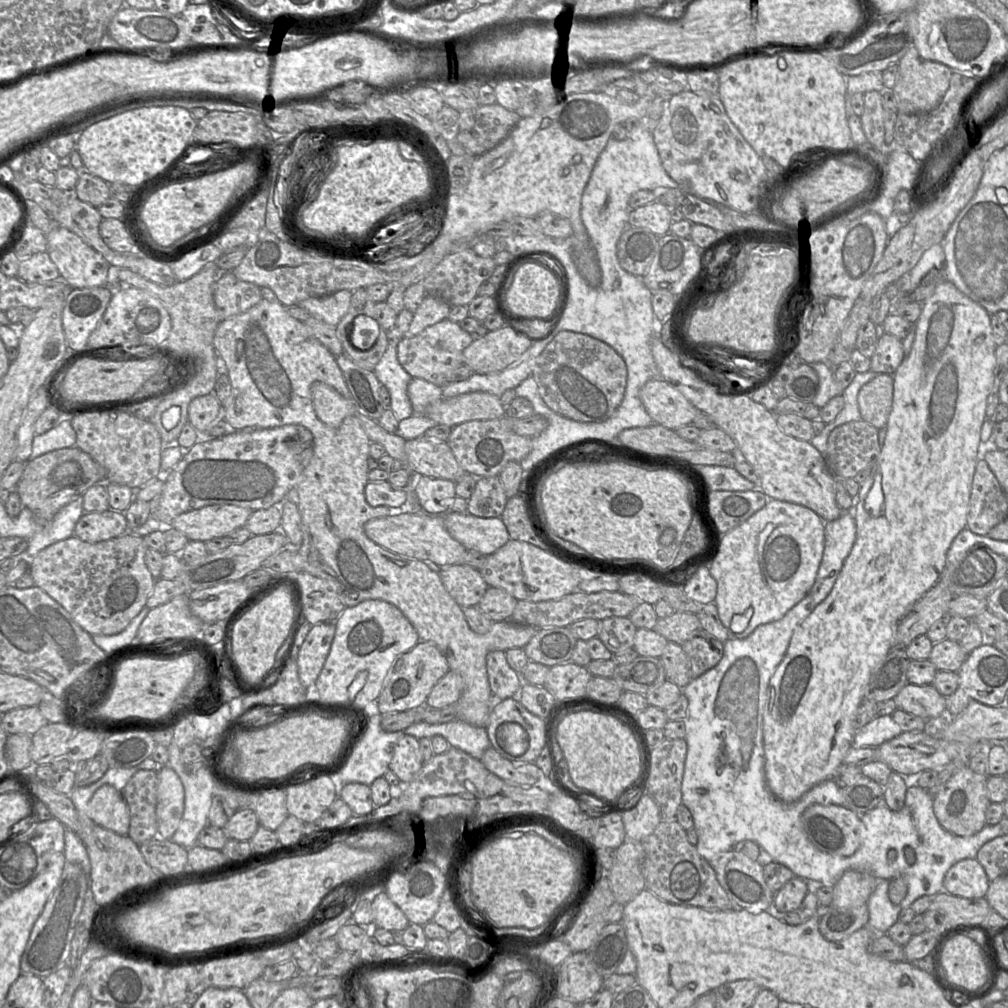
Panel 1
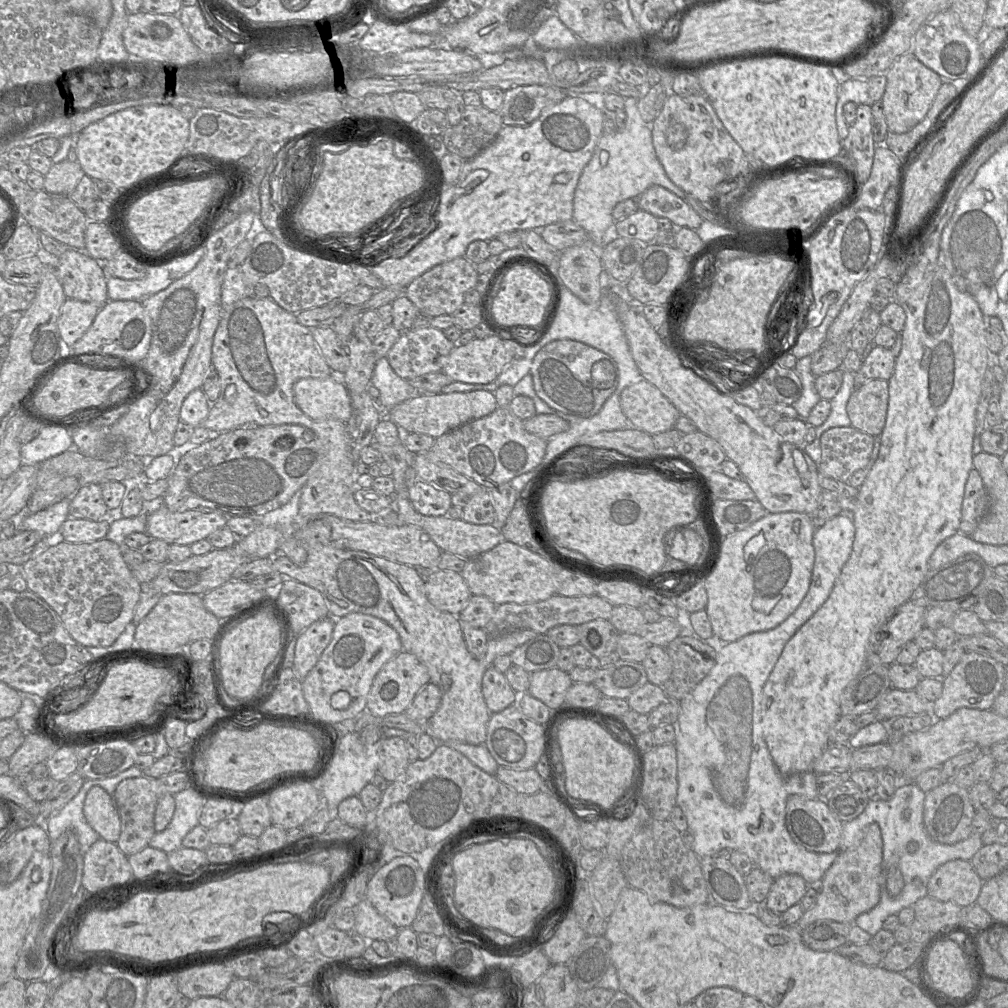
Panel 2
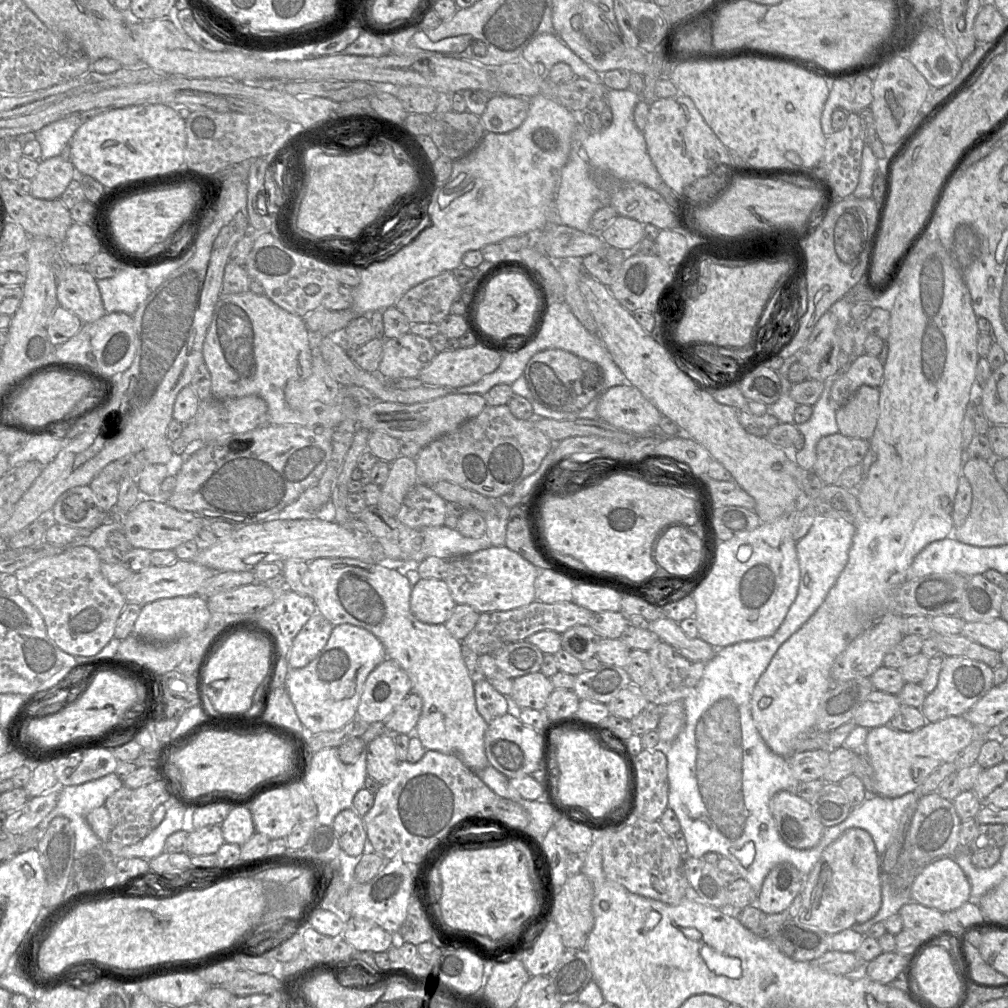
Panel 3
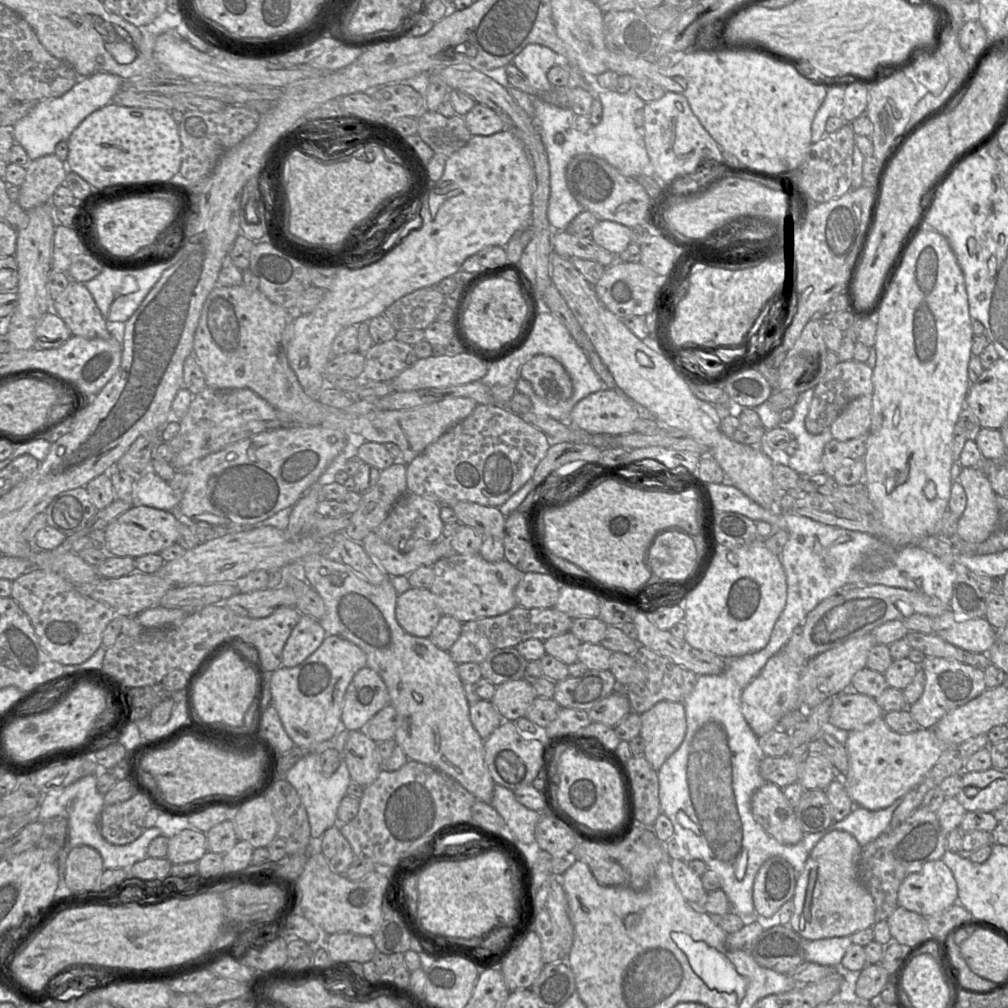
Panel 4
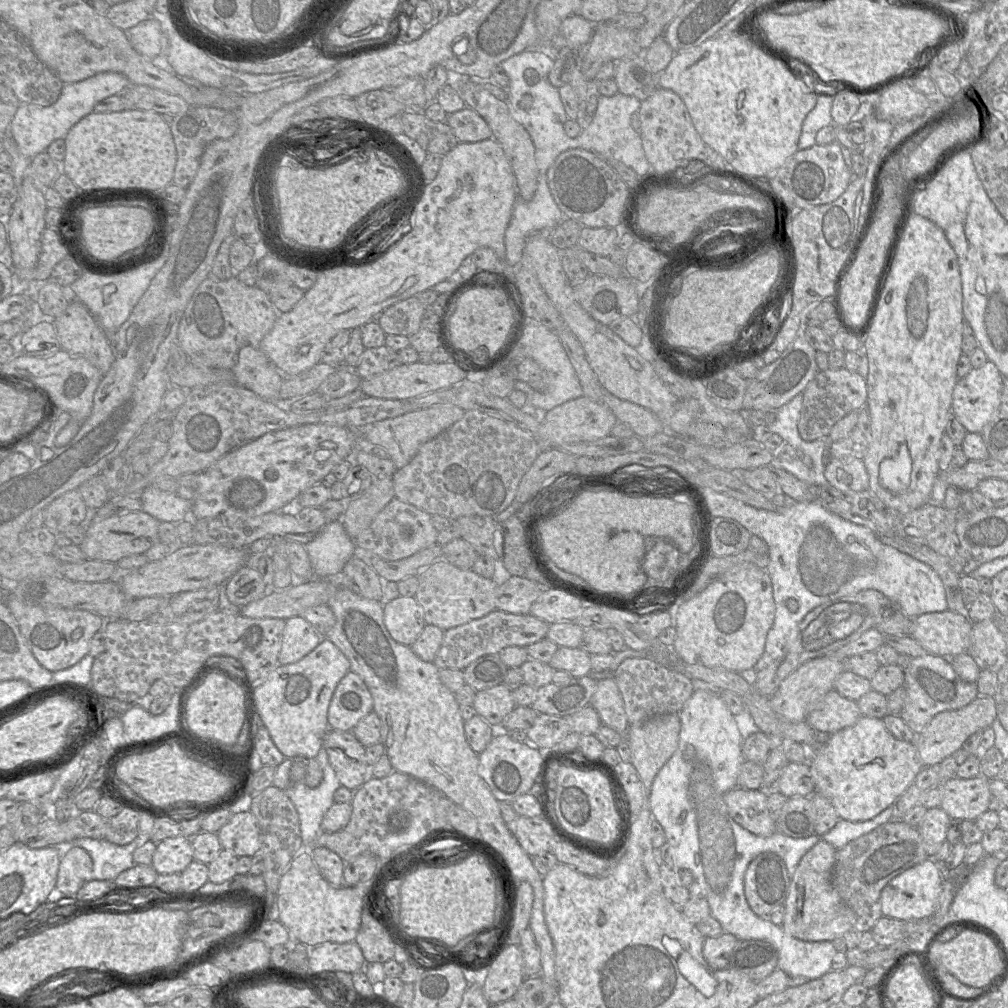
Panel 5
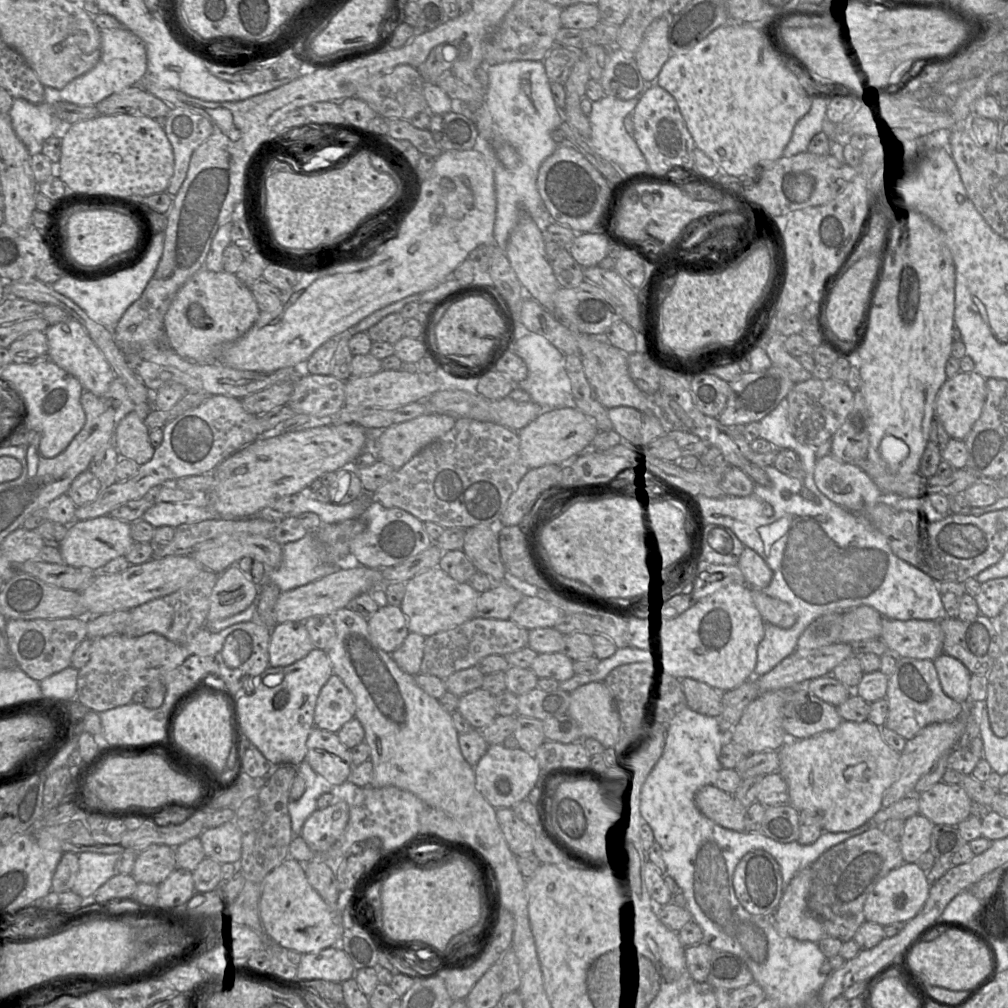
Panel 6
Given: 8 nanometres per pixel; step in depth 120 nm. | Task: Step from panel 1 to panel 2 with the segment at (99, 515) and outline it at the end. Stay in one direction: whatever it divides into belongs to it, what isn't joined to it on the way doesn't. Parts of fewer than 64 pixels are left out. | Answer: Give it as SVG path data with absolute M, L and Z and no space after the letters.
M68 518L61 526L59 537L69 543L93 543L105 539L110 518L101 521Z

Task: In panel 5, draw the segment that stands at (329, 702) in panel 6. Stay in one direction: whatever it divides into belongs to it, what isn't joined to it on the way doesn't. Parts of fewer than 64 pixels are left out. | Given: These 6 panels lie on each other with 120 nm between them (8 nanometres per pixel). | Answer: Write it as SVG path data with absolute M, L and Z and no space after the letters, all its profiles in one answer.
M349 671L338 683L328 709L330 730L351 731L366 715L373 711L372 695L363 681L355 672Z

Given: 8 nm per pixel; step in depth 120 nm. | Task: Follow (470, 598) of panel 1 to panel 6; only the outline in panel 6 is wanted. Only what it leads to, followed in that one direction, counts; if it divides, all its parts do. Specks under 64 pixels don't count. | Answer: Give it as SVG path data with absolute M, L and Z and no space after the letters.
M399 606L381 607L368 620L369 632L377 644L392 653L408 636L407 619Z

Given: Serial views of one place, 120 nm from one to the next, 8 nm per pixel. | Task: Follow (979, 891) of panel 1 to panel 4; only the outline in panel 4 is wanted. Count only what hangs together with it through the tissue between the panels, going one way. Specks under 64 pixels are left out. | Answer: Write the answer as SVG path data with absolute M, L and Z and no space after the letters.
M941 860L926 862L902 882L899 906L924 917L936 915L958 902L958 888L950 868Z

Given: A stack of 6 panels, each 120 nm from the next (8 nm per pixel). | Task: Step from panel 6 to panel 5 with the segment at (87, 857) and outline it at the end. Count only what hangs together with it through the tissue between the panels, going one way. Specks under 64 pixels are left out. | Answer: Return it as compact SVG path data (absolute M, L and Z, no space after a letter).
M139 834L126 845L116 845L105 839L80 838L71 845L86 850L93 860L93 880L114 880L123 871L132 868L134 851L149 841L149 835Z

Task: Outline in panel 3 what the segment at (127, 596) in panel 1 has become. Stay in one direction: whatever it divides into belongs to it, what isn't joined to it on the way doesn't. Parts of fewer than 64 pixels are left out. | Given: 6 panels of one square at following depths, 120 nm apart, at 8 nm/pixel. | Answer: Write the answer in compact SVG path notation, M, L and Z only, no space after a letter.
M81 545L61 554L41 558L15 572L19 593L41 613L49 638L74 656L94 656L114 638L116 622L127 605L101 572L98 551Z

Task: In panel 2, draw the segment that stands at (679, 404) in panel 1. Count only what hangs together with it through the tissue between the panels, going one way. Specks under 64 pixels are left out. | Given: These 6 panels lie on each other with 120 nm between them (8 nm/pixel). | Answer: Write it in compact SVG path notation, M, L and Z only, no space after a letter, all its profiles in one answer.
M644 379L622 391L620 406L630 426L650 435L670 430L681 415L657 387Z

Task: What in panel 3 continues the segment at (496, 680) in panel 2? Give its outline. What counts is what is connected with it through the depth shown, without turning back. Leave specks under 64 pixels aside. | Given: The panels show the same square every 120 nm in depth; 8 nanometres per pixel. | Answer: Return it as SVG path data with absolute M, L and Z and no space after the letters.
M486 678L475 683L474 693L477 710L487 724L508 712L515 712L510 699L499 693Z

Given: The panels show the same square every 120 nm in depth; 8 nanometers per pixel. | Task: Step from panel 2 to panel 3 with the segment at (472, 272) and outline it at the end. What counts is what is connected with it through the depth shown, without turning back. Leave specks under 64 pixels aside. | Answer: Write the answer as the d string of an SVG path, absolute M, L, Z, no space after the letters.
M445 271L411 288L398 300L395 306L412 324L439 324L443 318L450 314L451 305L461 290L462 286L456 280L453 271Z

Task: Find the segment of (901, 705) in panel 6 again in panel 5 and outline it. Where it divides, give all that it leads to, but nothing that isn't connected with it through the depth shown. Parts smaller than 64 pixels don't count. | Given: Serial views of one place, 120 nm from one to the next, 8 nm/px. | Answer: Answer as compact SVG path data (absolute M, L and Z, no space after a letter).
M930 654L918 656L904 669L906 698L899 715L916 734L921 733L937 714L963 708L979 696L976 682L962 680L948 659Z

